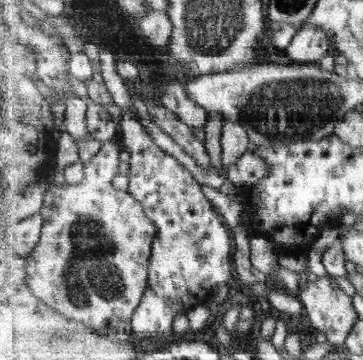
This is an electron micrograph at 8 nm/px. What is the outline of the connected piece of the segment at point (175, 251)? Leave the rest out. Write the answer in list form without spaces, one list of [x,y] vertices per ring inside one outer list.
[[[119,107],[122,111],[119,125],[123,138],[123,149],[129,156],[129,184],[127,192],[144,207],[148,219],[156,227],[156,237],[152,243],[151,280],[143,300],[133,316],[133,341],[138,344],[141,339],[166,337],[174,333],[174,323],[180,315],[187,314],[200,304],[206,305],[214,287],[222,284],[232,285],[235,277],[233,247],[230,243],[229,228],[216,217],[217,212],[202,193],[202,185],[192,177],[190,171],[180,165],[180,161],[160,149],[146,129],[138,122],[133,109]]]

